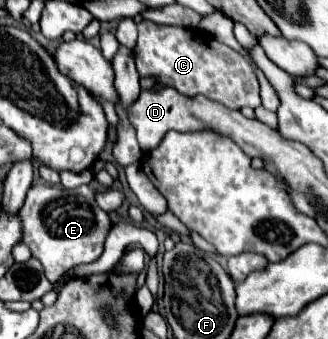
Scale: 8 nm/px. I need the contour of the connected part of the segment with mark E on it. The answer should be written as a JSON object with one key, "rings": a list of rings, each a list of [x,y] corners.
{"rings":[[[32,184],[26,202],[20,208],[20,218],[24,226],[22,242],[28,244],[32,256],[40,260],[50,282],[56,282],[64,272],[78,264],[98,260],[112,228],[108,214],[96,204],[96,190],[90,186],[64,190],[48,184]]]}

